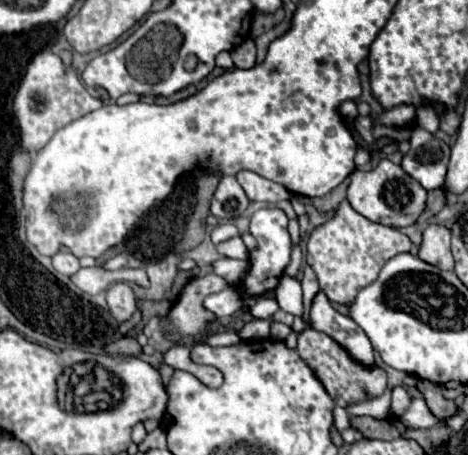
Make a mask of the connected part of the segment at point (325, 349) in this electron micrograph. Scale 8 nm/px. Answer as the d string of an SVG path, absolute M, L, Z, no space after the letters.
M305 328L299 334L297 352L307 362L307 366L311 366L315 378L319 378L319 382L323 384L323 388L327 390L327 394L333 398L333 402L337 406L345 408L349 404L363 402L367 398L377 398L387 388L387 376L381 368L365 368L365 366L357 364L355 360L349 358L349 354L333 338L329 338L323 332L317 332L313 328Z

